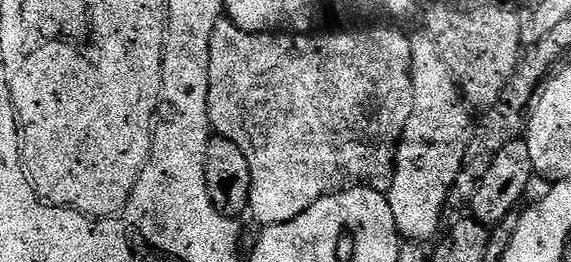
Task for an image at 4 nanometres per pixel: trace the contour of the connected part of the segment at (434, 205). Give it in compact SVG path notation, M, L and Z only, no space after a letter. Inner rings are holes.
M422 32L411 41L411 64L413 65L413 111L407 120L401 140L395 147L395 169L388 183L387 197L391 212L395 216L397 233L405 240L429 238L441 226L441 209L461 174L461 165L465 162L465 153L469 150L469 141L475 138L475 122L469 119L470 111L463 101L459 82L439 60L435 42L428 33Z

